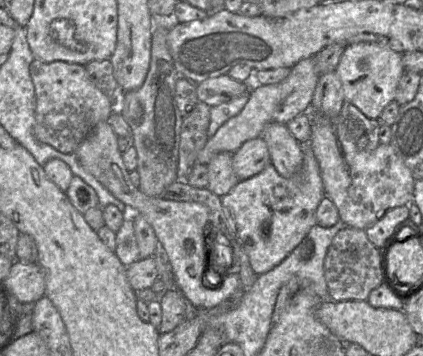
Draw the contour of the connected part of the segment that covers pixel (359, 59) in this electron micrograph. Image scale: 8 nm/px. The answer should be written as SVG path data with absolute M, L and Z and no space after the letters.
M372 42L346 46L335 69L341 83L345 101L350 102L370 119L378 119L383 109L395 100L398 83L405 72L402 54Z

